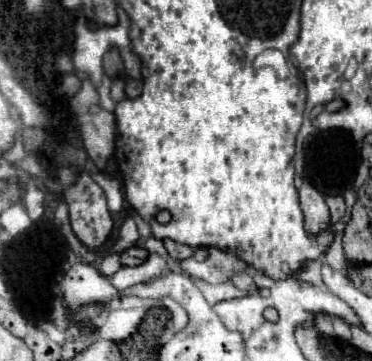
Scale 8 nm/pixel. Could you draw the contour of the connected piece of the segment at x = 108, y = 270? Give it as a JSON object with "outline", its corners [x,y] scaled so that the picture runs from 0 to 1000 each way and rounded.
{"outline":[[[293,701],[293,706],[266,729],[266,740],[272,740],[272,762],[282,762],[282,767],[304,767],[304,762],[325,745],[325,723],[320,723],[320,712],[325,712],[325,701]]]}

